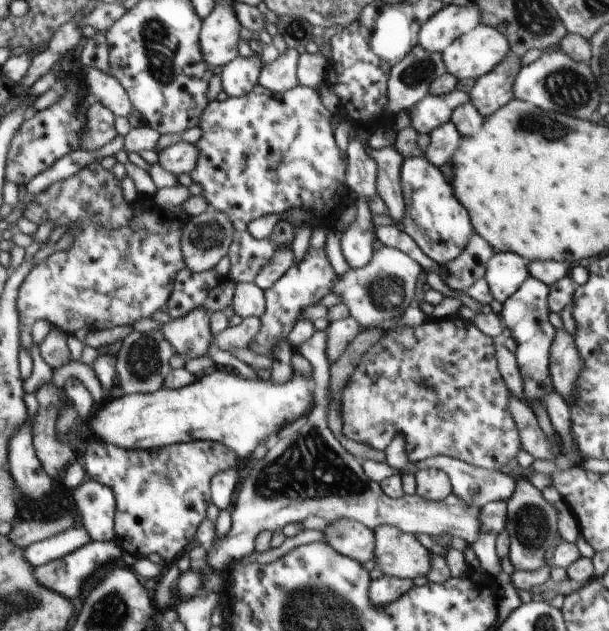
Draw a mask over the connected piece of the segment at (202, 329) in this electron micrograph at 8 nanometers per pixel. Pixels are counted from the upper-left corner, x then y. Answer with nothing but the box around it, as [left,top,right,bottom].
[161,309,214,361]

